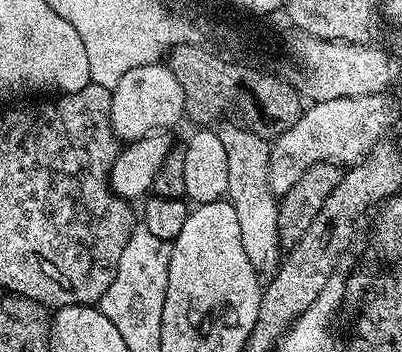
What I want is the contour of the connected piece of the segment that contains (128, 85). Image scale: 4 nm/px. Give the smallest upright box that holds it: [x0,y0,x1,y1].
[111,63,185,142]

